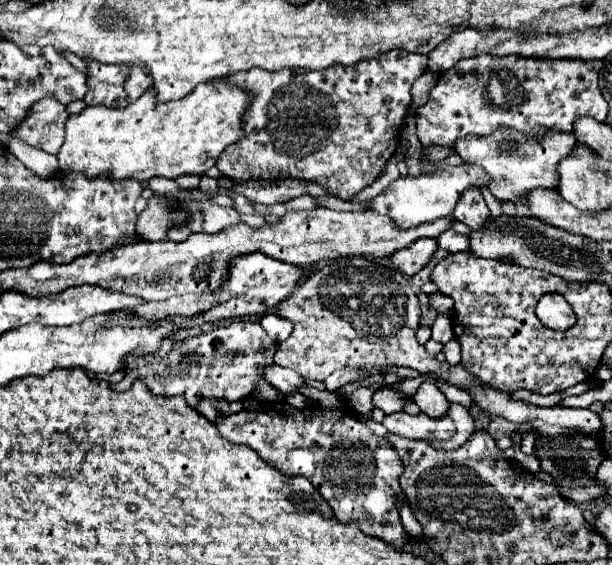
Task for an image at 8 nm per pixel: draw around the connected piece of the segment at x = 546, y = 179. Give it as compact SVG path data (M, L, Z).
M495 131L495 135L489 137L469 137L455 143L455 151L463 157L467 163L477 163L491 175L489 191L495 195L497 201L513 201L517 205L515 215L517 217L535 217L525 205L523 197L537 187L545 189L557 189L559 173L557 163L565 157L569 157L575 151L575 137L573 135L543 135L541 141L525 139L519 131Z

